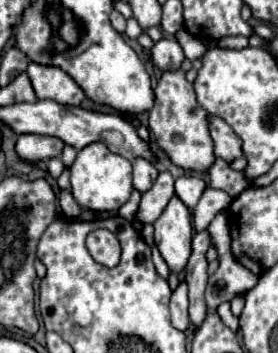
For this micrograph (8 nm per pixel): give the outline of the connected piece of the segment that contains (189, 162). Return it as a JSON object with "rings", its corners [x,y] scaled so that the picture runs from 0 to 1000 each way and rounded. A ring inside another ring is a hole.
{"rings":[[[590,201],[561,252],[554,297],[540,309],[540,371],[576,428],[590,428],[633,473],[669,484],[741,484],[770,462],[763,394],[748,377],[748,320],[705,292],[691,241],[655,201]]]}

